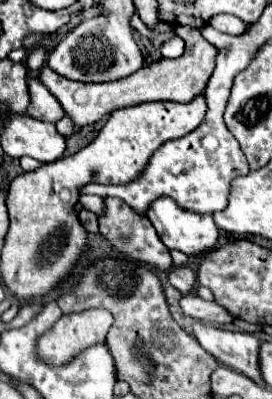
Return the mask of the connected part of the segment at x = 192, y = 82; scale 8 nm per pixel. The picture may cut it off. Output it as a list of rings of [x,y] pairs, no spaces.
[[[175,27],[175,33],[183,37],[185,41],[185,53],[177,59],[159,59],[155,63],[149,63],[141,67],[135,75],[129,75],[121,81],[109,81],[109,83],[79,83],[79,81],[69,81],[57,73],[53,73],[47,65],[39,73],[39,81],[57,97],[65,113],[73,119],[77,127],[89,125],[99,121],[103,115],[145,103],[145,101],[193,101],[197,95],[203,95],[207,81],[213,73],[215,67],[215,57],[217,57],[217,47],[213,47],[209,41],[201,37],[197,29],[191,27]]]

